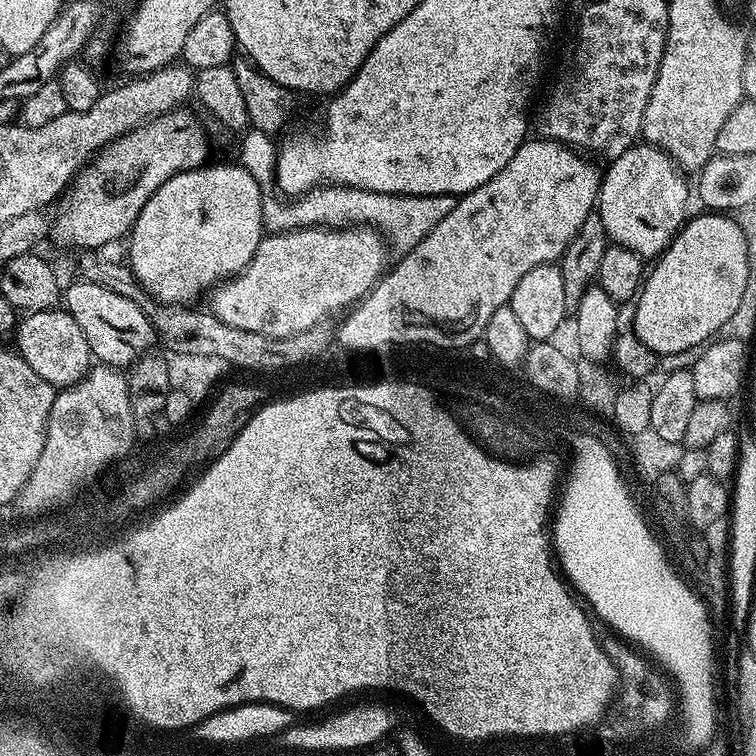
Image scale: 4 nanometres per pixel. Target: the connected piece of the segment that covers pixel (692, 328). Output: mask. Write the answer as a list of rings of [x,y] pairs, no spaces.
[[[728,214],[693,215],[651,265],[638,295],[632,331],[657,357],[707,345],[745,293],[748,239]]]

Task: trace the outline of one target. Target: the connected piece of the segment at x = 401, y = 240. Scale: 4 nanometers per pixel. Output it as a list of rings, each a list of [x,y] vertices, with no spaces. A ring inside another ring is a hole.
[[[340,185],[317,186],[290,201],[279,199],[270,196],[263,204],[264,226],[269,233],[303,227],[373,227],[398,256],[412,250],[438,222],[450,214],[457,201],[457,197],[450,195],[392,195]]]

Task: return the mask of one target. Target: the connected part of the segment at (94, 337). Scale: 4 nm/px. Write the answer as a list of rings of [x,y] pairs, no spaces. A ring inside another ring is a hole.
[[[78,280],[69,285],[62,292],[63,307],[72,315],[74,322],[78,322],[82,334],[86,334],[86,342],[99,363],[124,370],[153,347],[152,323],[139,306],[130,302],[130,298],[122,298],[122,294],[114,294],[114,290],[106,290],[106,286],[98,286],[94,282]]]

